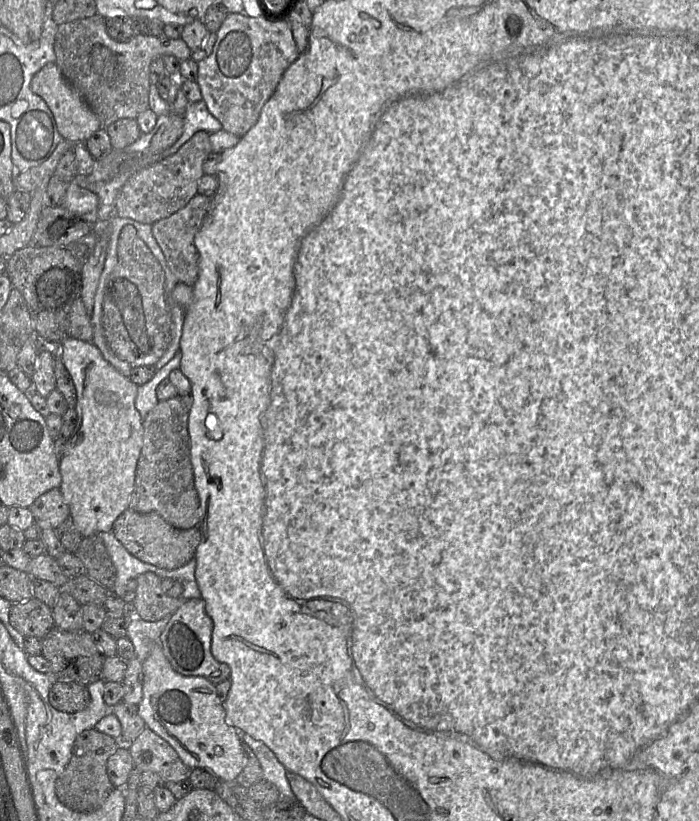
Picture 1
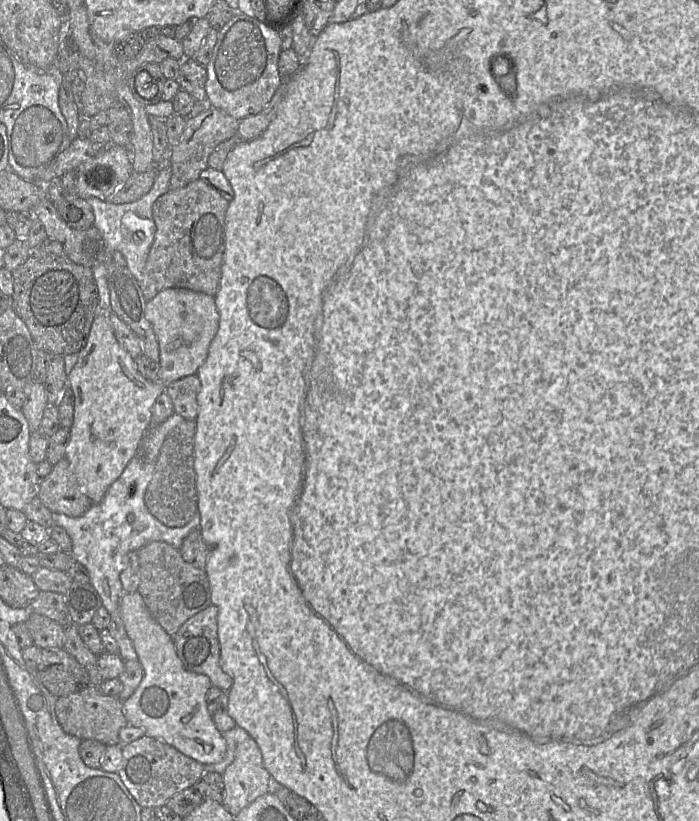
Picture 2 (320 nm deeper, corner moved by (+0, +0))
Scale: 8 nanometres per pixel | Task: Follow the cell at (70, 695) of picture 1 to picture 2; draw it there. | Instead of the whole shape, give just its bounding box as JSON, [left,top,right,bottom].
[56,686,128,745]

